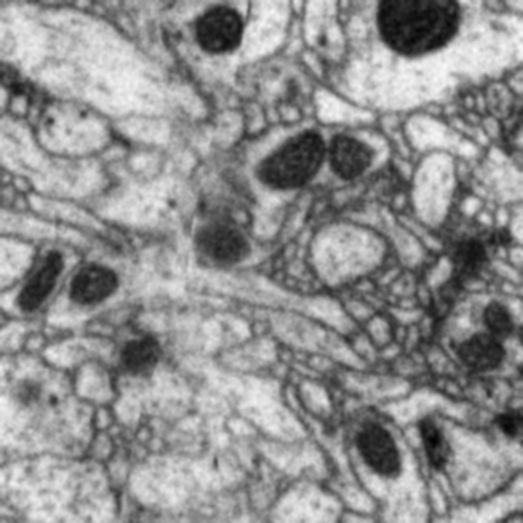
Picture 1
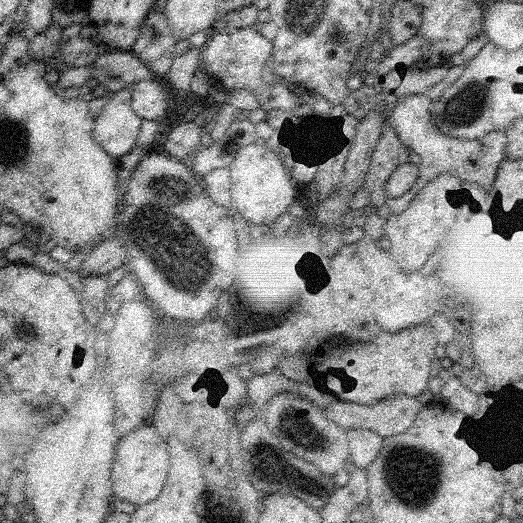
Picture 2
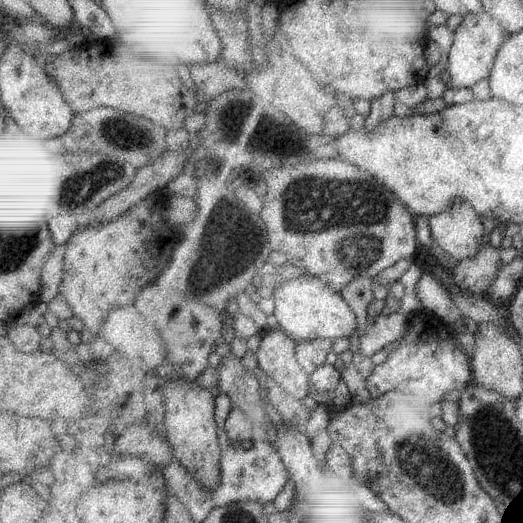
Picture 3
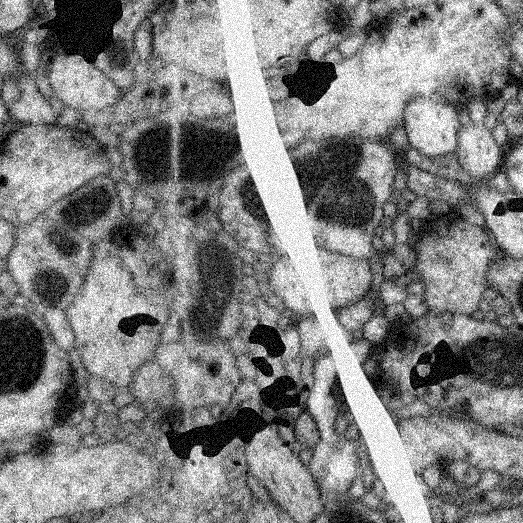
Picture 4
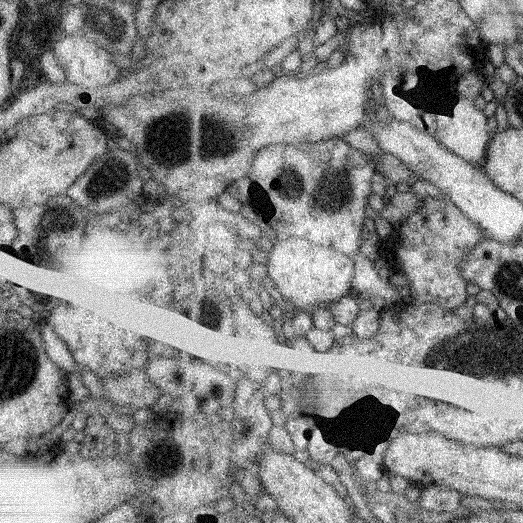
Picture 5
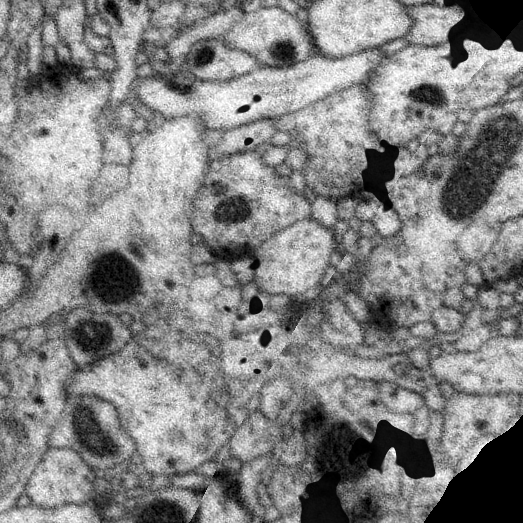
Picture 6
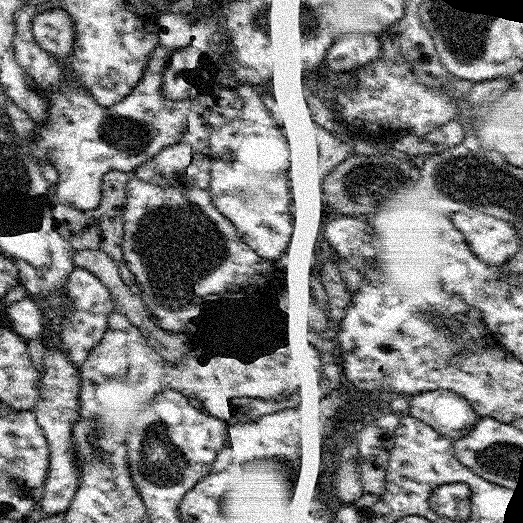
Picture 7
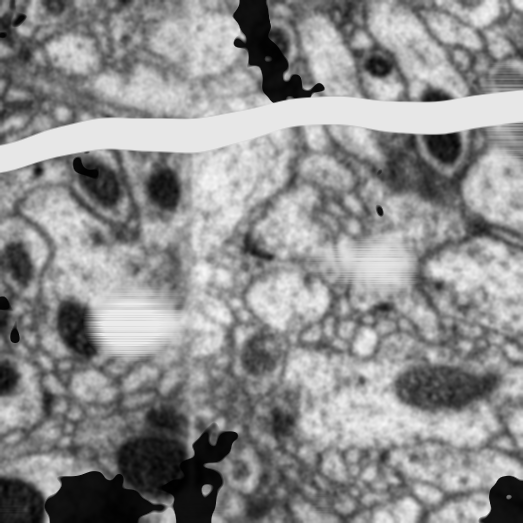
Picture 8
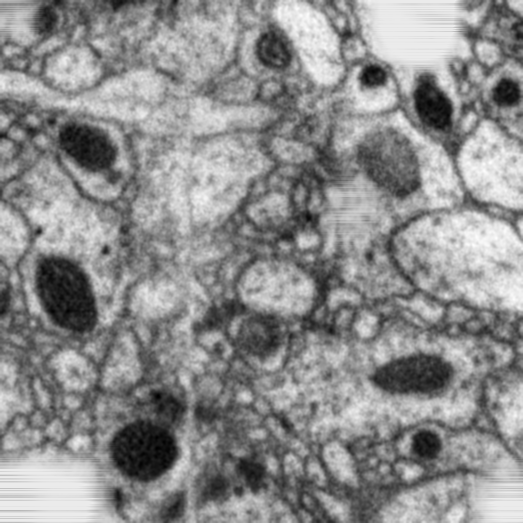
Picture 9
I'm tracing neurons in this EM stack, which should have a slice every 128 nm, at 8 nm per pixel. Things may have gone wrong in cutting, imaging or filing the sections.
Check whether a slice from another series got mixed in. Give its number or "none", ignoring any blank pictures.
7

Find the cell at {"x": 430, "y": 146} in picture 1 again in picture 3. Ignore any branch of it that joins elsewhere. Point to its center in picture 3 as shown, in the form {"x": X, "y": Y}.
{"x": 459, "y": 232}

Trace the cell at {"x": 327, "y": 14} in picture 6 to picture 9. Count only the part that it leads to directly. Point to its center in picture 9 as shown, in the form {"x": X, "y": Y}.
{"x": 497, "y": 168}

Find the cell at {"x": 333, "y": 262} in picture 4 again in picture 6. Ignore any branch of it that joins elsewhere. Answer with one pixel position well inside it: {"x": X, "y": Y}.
{"x": 295, "y": 260}

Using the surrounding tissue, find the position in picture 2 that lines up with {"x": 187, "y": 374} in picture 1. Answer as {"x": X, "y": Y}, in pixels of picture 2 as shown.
{"x": 393, "y": 323}

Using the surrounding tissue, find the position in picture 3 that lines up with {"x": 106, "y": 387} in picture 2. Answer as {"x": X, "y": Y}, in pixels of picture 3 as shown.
{"x": 269, "y": 62}

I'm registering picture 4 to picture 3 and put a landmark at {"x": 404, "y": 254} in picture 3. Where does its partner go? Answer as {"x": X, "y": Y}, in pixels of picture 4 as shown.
{"x": 400, "y": 184}

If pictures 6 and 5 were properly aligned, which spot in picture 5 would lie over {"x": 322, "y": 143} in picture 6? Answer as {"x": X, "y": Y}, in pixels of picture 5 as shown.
{"x": 404, "y": 221}

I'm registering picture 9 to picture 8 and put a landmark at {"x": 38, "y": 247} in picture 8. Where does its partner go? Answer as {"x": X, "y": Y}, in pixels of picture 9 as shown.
{"x": 37, "y": 231}

